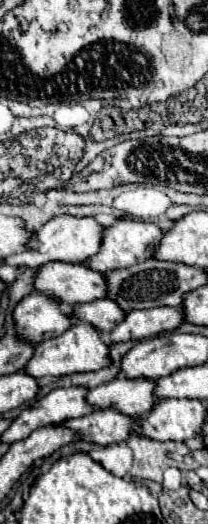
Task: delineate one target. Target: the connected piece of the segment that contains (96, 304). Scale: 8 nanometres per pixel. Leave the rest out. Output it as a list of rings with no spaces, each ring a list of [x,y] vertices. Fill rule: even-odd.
[[[93,300],[89,304],[79,304],[73,308],[73,318],[89,322],[97,332],[111,332],[125,316],[125,312],[111,300]]]

